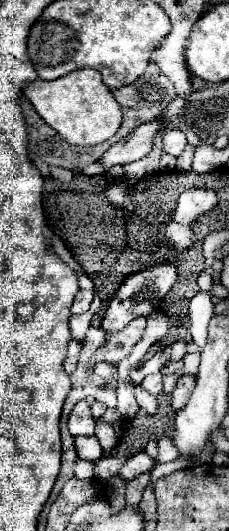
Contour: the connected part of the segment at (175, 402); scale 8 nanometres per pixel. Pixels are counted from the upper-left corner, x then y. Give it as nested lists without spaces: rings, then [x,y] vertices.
[[[186,374],[186,376],[182,376],[182,378],[178,380],[178,384],[176,384],[174,392],[172,392],[172,402],[170,402],[176,412],[186,406],[188,398],[190,398],[190,394],[192,394],[192,390],[194,390],[194,382],[196,382],[196,380],[194,380],[190,374]]]

